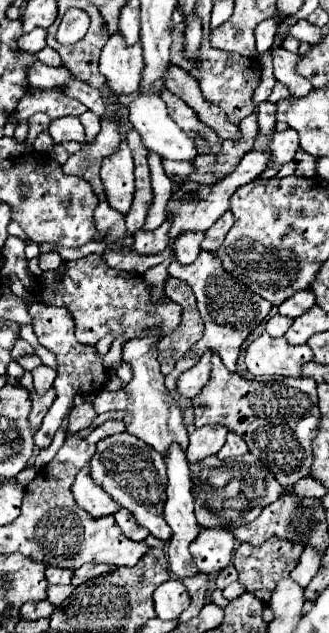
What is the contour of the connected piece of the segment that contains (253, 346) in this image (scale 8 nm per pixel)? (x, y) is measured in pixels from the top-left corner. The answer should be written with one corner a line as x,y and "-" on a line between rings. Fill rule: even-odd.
261,334
247,346
245,366
253,376
259,378
299,378
301,366
311,358
313,352
307,344
291,346
285,338
271,338
269,334

